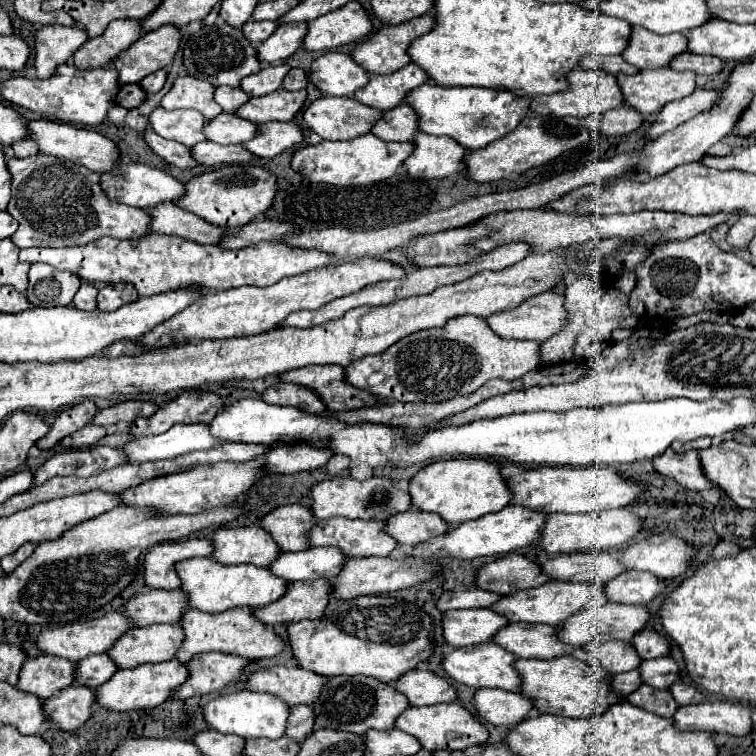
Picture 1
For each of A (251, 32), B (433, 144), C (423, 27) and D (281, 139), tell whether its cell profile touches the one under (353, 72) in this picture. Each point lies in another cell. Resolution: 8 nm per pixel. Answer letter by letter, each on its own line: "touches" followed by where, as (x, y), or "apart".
A: apart
B: apart
C: touches (358, 64)
D: apart

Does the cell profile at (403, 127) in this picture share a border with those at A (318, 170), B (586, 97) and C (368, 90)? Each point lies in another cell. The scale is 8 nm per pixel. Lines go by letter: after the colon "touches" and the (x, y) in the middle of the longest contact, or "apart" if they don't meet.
A: touches (386, 140)
B: apart
C: touches (393, 107)

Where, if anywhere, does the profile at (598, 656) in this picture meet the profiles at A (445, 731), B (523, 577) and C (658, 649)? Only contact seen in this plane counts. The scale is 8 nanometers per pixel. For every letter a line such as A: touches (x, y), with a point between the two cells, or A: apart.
A: apart
B: apart
C: touches (636, 650)

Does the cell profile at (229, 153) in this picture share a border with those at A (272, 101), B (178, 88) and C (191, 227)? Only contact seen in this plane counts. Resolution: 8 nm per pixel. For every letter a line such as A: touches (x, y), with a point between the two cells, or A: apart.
A: apart
B: apart
C: apart

